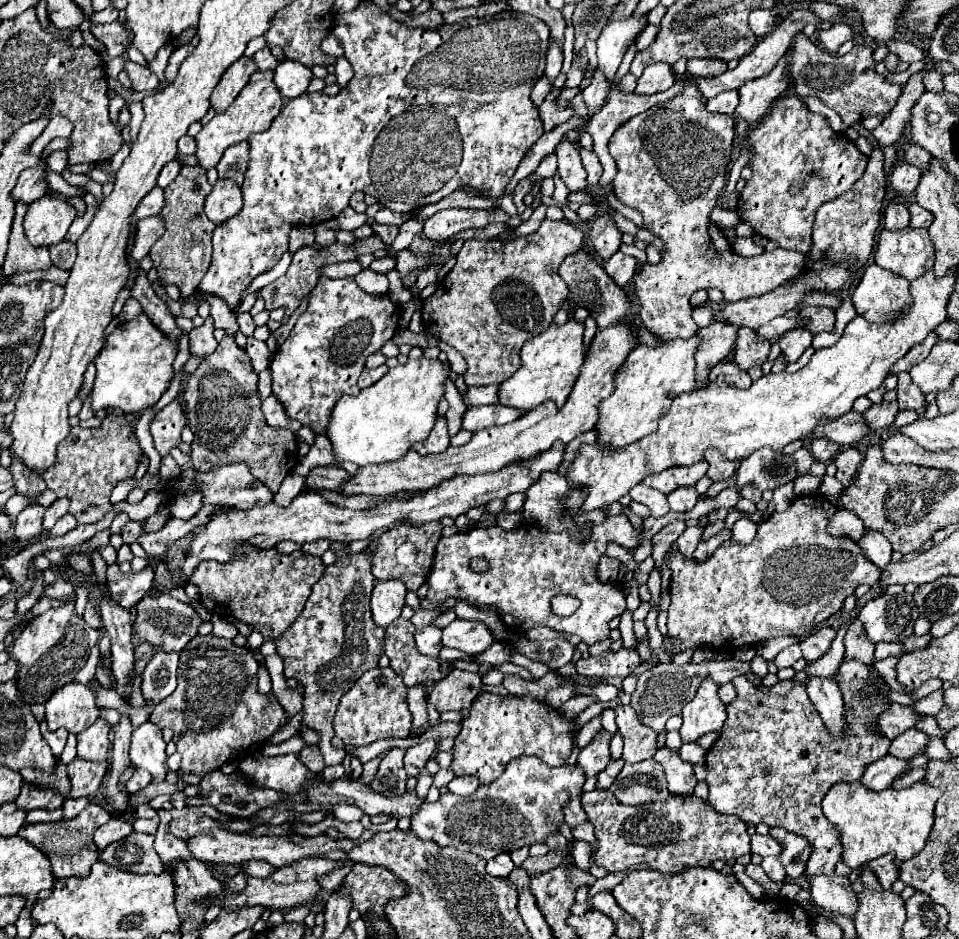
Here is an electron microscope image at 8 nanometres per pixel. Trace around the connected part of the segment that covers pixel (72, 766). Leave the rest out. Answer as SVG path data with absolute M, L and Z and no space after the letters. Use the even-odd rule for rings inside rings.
M74 758L68 764L68 776L72 782L72 798L82 798L82 796L94 796L96 790L102 784L102 778L108 770L106 760L104 762L88 762L84 758Z

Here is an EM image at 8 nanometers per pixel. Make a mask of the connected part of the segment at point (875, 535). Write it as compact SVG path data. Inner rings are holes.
M870 530L862 540L860 546L864 548L866 556L882 570L892 560L892 546L890 542L876 530Z

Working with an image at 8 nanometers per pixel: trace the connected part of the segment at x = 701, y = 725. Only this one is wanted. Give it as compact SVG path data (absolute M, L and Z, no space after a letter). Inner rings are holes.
M704 680L702 686L698 688L696 696L684 706L682 710L682 718L684 718L684 724L680 728L680 738L682 742L696 742L698 738L702 738L704 734L708 732L718 732L722 726L724 726L724 720L726 720L726 706L722 704L722 700L718 698L718 686L712 682L712 680Z

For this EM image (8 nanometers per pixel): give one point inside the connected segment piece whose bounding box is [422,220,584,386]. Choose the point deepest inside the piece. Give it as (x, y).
(487, 316)

